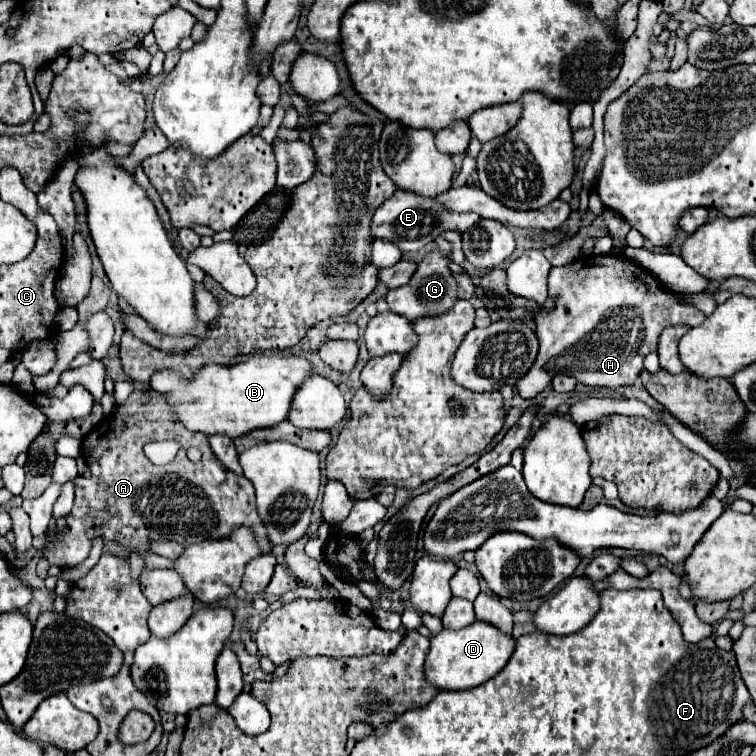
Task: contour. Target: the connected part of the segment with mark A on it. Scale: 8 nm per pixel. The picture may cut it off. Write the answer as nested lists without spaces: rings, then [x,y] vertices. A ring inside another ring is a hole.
[[[153,388],[135,390],[125,404],[115,406],[113,414],[103,418],[103,422],[95,428],[95,432],[83,438],[83,458],[91,470],[91,478],[75,480],[75,504],[73,510],[65,516],[65,526],[53,524],[51,530],[47,532],[47,542],[57,540],[55,546],[49,548],[49,552],[43,552],[43,558],[51,566],[65,568],[81,564],[91,552],[93,538],[103,538],[103,542],[119,542],[127,550],[141,552],[149,550],[149,544],[157,540],[173,540],[181,546],[187,546],[195,544],[195,538],[213,538],[213,532],[231,534],[231,530],[241,524],[245,524],[255,532],[263,550],[269,550],[269,542],[265,540],[267,530],[255,508],[253,484],[245,476],[235,476],[233,472],[229,472],[215,458],[205,434],[189,432],[187,428],[181,428],[181,424],[173,422],[167,400]],[[151,440],[175,440],[177,444],[181,444],[175,460],[169,462],[167,466],[151,464],[143,454],[143,444]],[[193,446],[203,452],[199,462],[191,462],[187,458],[187,450]]]

